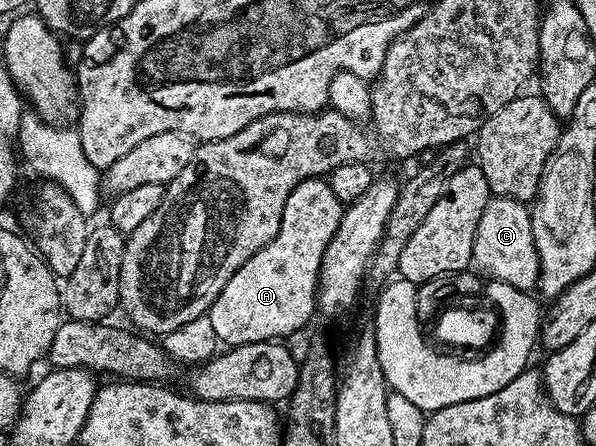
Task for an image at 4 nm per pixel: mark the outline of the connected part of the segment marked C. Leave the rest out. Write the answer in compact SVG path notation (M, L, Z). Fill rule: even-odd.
M492 196L489 199L486 210L482 210L482 218L478 218L472 264L485 277L501 280L526 293L531 293L539 285L540 259L534 246L532 214L525 201L511 200L505 196Z

